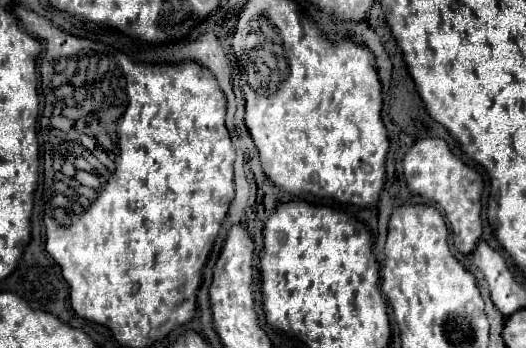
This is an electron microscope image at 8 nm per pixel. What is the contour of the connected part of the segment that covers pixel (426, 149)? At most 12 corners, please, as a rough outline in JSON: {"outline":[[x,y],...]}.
{"outline":[[443,139],[403,159],[411,193],[445,211],[459,253],[481,237],[481,175]]}

